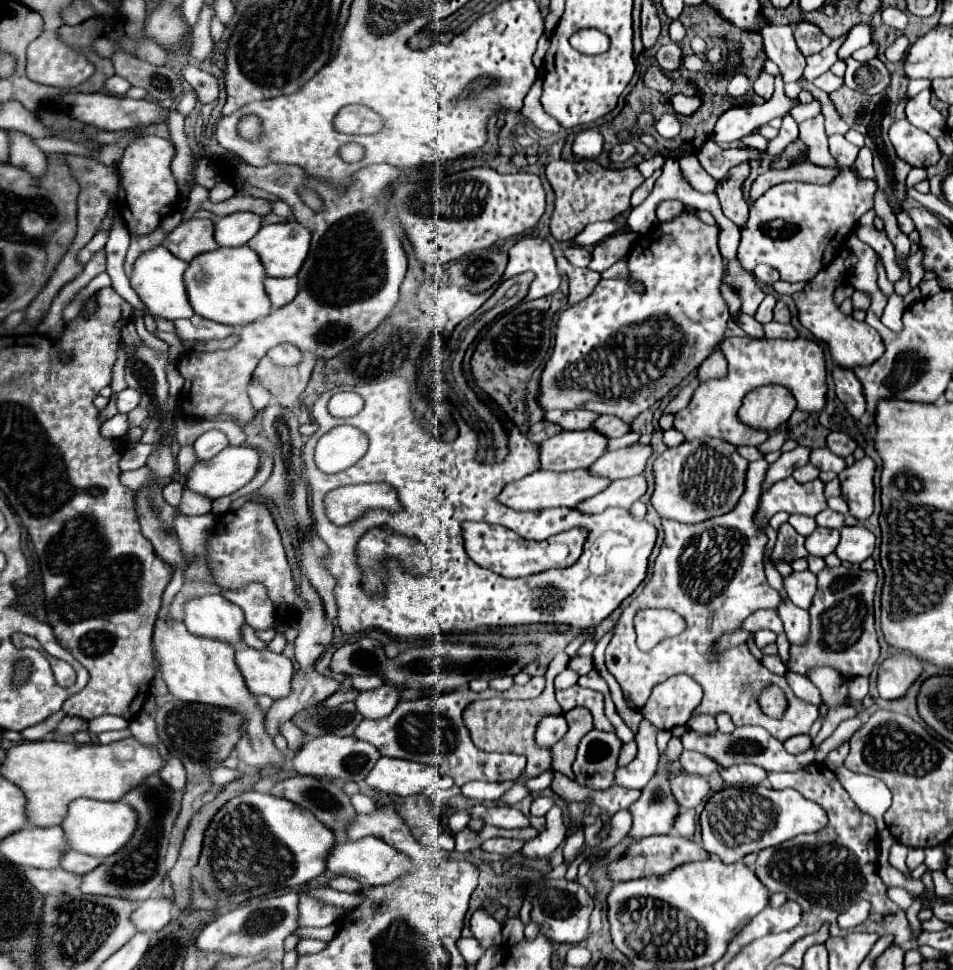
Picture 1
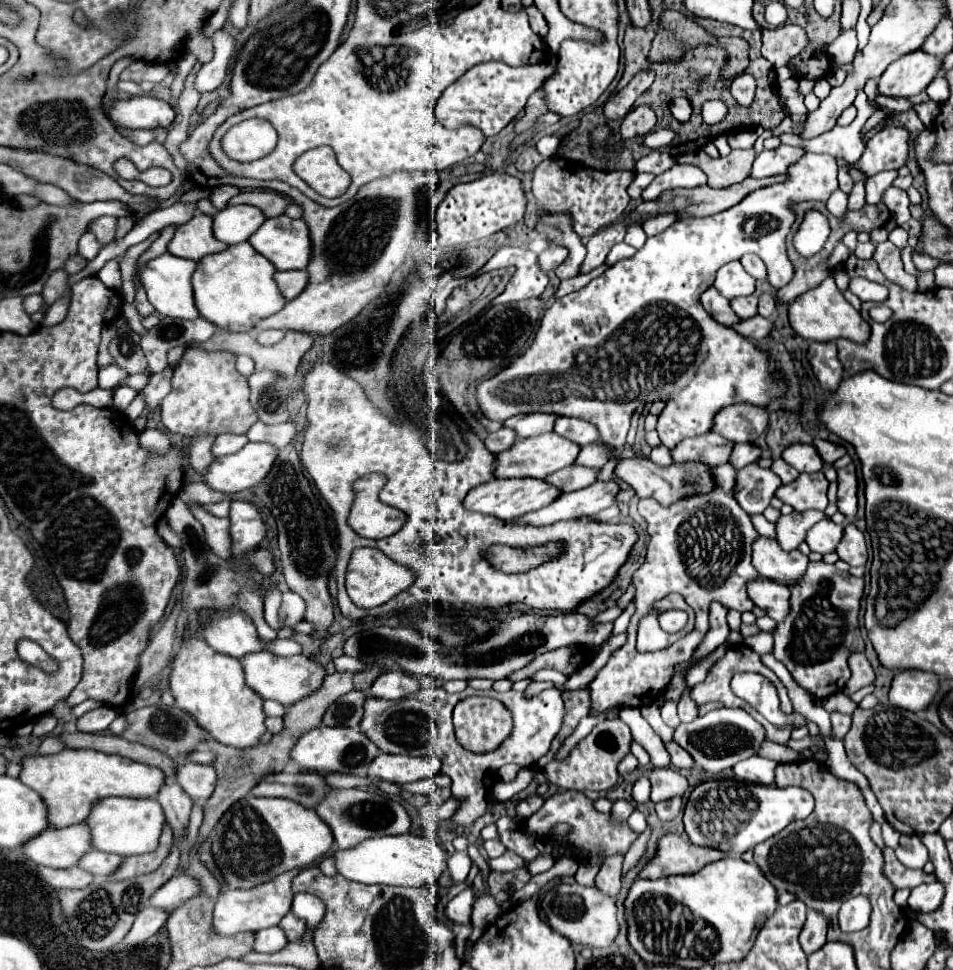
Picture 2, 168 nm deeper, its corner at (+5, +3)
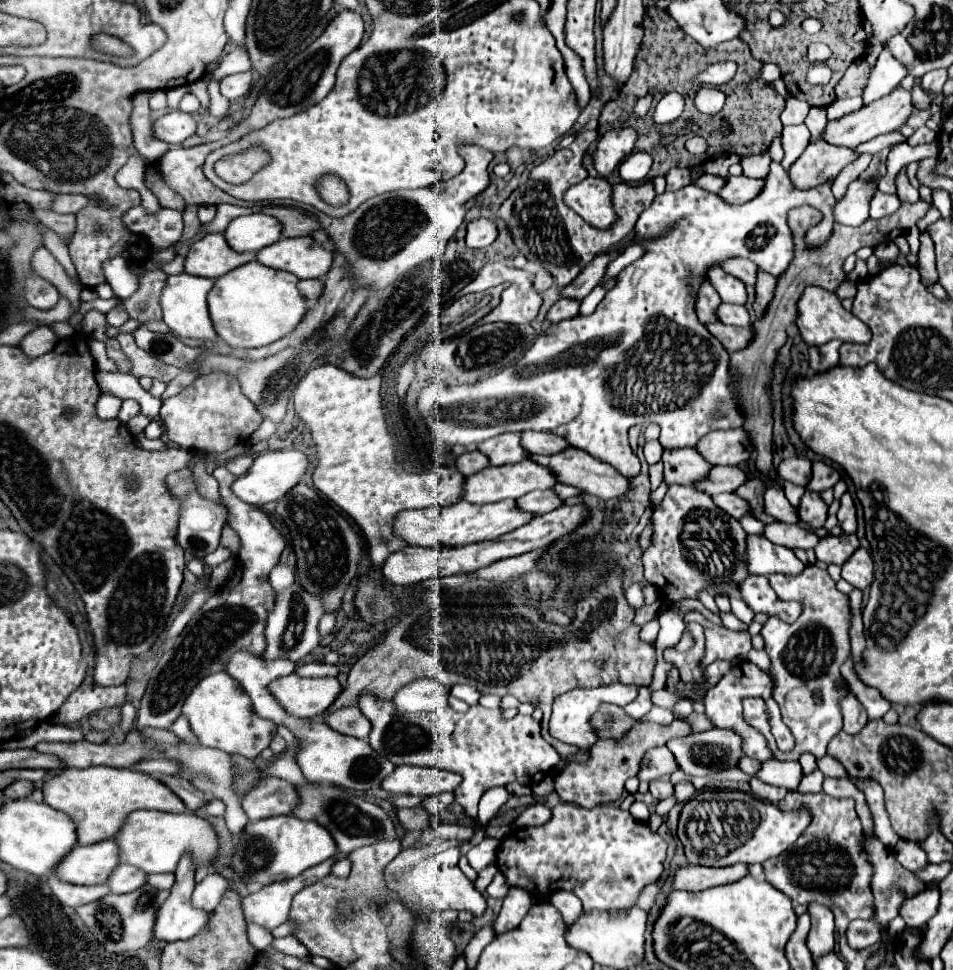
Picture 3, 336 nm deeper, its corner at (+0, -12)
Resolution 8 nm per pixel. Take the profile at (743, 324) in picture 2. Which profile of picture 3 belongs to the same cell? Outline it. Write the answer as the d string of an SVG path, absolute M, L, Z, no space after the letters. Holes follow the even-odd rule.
M715 322L715 324L705 324L707 330L725 346L725 350L729 354L739 352L743 348L747 348L751 344L751 340L755 338L753 328L731 328L727 324Z

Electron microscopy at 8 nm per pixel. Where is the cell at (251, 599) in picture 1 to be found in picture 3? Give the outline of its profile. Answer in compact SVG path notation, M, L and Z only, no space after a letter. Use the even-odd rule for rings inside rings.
M185 468L183 472L173 472L173 476L169 478L169 486L171 486L173 496L177 496L183 504L181 518L179 518L177 542L187 554L191 554L197 560L203 560L209 552L213 552L219 546L219 538L221 538L223 522L225 522L225 510L221 506L217 506L215 502L209 502L197 494L195 482L191 476L191 468Z

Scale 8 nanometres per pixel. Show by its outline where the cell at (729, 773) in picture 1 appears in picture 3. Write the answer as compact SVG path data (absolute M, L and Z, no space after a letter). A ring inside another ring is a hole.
M753 778L751 782L751 792L757 796L757 798L763 798L767 802L779 802L785 794L787 794L787 788L779 788L779 786L771 786L759 778Z

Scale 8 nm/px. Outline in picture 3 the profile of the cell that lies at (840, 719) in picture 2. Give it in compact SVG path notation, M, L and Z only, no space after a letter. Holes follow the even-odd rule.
M853 694L845 696L845 700L841 702L841 712L843 712L843 732L847 734L861 732L861 728L867 722L867 714Z

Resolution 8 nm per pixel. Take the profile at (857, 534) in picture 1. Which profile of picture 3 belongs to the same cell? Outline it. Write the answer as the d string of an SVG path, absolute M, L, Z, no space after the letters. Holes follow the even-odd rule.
M859 548L845 564L841 572L843 580L853 584L855 588L865 590L873 582L873 560L865 548Z

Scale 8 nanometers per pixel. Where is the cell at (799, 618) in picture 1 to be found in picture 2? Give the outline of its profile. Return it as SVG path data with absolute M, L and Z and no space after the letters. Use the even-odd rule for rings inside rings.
M756 577L748 585L748 597L774 621L782 621L790 611L790 591L778 581Z

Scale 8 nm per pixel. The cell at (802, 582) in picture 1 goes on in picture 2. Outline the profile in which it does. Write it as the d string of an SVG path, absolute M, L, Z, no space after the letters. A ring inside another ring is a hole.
M760 535L758 541L754 541L752 545L752 563L758 569L760 577L788 585L796 583L804 575L808 557L802 555L798 549L784 551L776 539Z

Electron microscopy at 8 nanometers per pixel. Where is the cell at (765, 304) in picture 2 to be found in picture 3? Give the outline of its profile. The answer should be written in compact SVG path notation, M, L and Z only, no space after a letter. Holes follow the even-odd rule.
M759 270L759 282L757 282L757 298L755 298L755 318L763 318L765 312L767 312L767 306L771 304L773 300L773 294L775 294L775 286L777 286L777 280L767 276L767 272L761 272Z

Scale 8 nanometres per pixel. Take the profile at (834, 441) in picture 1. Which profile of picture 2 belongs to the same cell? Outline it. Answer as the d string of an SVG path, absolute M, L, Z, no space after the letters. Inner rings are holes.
M814 439L812 445L816 447L816 451L818 451L818 455L822 457L822 461L828 463L828 465L832 465L834 461L838 461L838 459L846 453L846 449L844 449L842 445L834 445L834 443L822 441L822 439Z

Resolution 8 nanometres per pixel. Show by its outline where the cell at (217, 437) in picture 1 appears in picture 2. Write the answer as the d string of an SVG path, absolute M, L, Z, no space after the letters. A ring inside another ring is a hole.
M224 433L224 435L218 435L218 437L216 437L216 441L214 441L214 445L212 445L212 453L214 453L216 457L230 455L230 453L240 451L246 443L248 443L248 437L246 437L246 435Z

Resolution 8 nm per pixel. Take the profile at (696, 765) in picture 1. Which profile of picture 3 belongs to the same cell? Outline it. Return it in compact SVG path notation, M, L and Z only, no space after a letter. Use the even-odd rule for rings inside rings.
M667 746L651 748L651 752L647 752L647 756L643 758L639 780L651 782L651 780L655 780L659 776L671 776L675 770L679 770L679 766L673 760L671 750Z

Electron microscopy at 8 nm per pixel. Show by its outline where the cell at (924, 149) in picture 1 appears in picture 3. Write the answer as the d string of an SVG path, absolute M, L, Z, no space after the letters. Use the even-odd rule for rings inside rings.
M869 176L867 180L857 178L849 184L847 194L841 202L835 204L835 222L847 226L859 226L869 218L869 204L877 192L877 178Z

